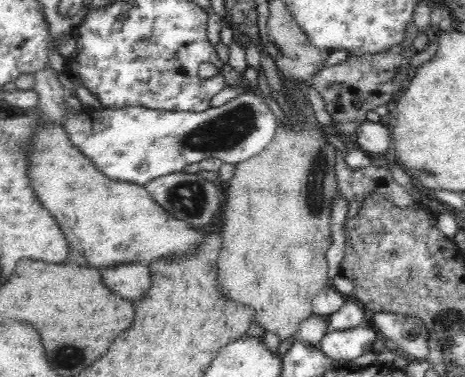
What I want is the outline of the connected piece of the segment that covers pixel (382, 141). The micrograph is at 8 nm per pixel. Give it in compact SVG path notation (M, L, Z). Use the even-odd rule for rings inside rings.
M365 119L357 125L353 139L356 145L369 155L385 154L391 140L391 129L379 122Z

